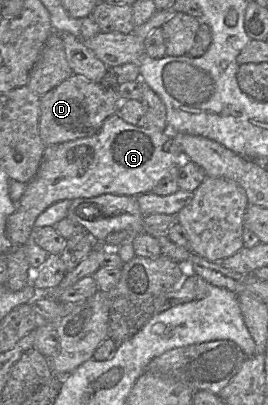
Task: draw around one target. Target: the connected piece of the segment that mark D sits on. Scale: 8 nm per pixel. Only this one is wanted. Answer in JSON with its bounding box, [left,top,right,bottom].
[39,75,122,146]

